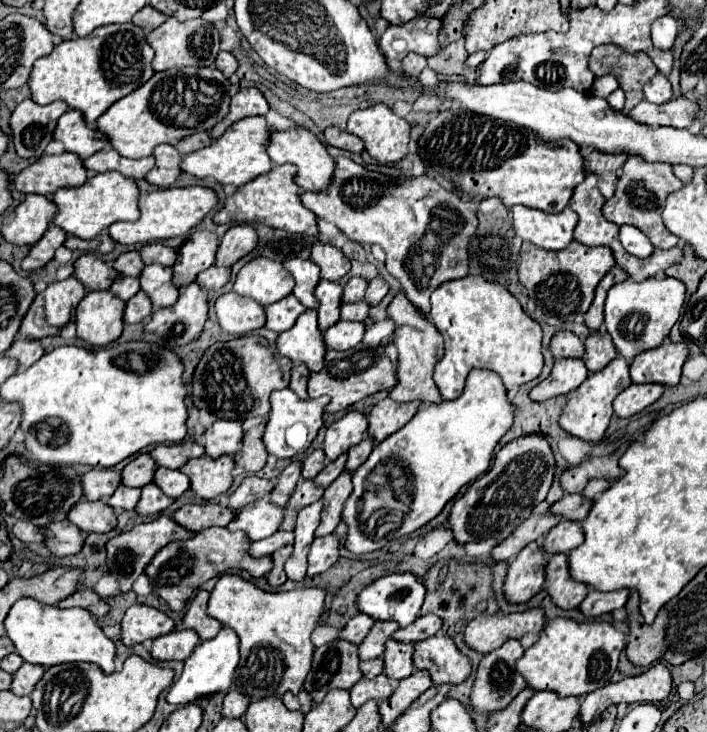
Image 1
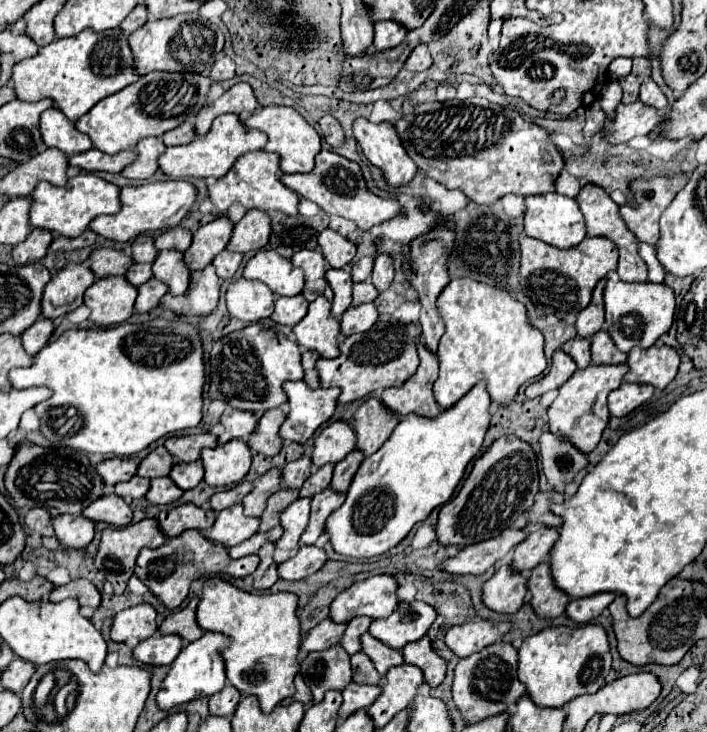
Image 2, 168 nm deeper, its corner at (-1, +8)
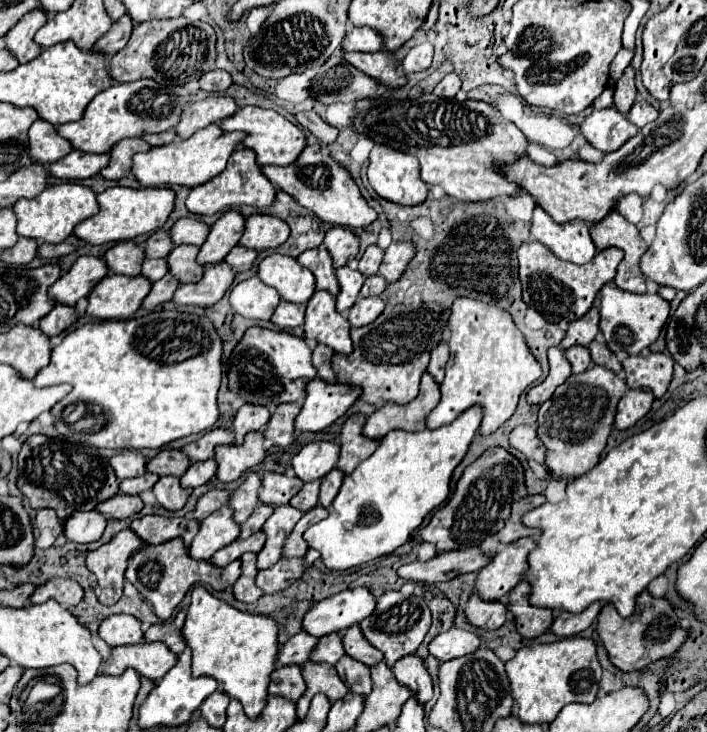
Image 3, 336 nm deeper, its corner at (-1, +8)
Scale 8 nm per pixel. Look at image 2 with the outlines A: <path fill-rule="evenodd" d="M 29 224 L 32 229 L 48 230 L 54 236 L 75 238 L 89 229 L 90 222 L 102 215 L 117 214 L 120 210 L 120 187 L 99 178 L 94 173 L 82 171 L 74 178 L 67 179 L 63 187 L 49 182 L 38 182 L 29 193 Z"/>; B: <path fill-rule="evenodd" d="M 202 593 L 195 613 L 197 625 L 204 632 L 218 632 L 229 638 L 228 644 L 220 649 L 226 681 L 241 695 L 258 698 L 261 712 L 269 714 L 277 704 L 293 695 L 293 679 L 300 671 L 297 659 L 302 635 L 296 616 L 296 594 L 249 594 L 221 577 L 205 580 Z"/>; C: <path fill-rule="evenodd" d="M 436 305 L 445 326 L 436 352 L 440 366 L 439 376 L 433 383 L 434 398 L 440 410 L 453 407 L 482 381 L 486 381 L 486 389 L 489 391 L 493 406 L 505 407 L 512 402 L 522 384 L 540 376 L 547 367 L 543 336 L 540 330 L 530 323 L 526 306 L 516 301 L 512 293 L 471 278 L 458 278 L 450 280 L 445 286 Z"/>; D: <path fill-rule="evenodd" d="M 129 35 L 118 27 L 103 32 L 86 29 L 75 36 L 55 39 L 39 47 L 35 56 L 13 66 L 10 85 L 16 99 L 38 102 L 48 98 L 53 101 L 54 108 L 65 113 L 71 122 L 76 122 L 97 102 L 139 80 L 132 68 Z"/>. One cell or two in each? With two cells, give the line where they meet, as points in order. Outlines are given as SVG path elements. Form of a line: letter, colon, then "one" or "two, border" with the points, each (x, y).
A: one
B: one
C: one
D: one

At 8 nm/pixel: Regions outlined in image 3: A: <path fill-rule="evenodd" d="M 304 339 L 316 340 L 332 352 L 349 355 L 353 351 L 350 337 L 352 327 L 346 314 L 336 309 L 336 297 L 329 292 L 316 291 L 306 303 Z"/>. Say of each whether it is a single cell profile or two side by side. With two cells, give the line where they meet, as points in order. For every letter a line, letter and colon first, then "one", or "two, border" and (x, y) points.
A: one

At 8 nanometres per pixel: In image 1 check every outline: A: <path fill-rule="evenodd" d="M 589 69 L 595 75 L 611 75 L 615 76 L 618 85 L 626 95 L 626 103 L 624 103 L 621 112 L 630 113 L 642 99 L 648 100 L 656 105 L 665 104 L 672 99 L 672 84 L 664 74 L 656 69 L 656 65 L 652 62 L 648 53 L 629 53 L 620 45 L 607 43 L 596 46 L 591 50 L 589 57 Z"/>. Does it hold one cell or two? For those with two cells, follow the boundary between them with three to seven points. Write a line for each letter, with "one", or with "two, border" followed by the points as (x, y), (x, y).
A: two, border (658, 70), (643, 86), (644, 98)

